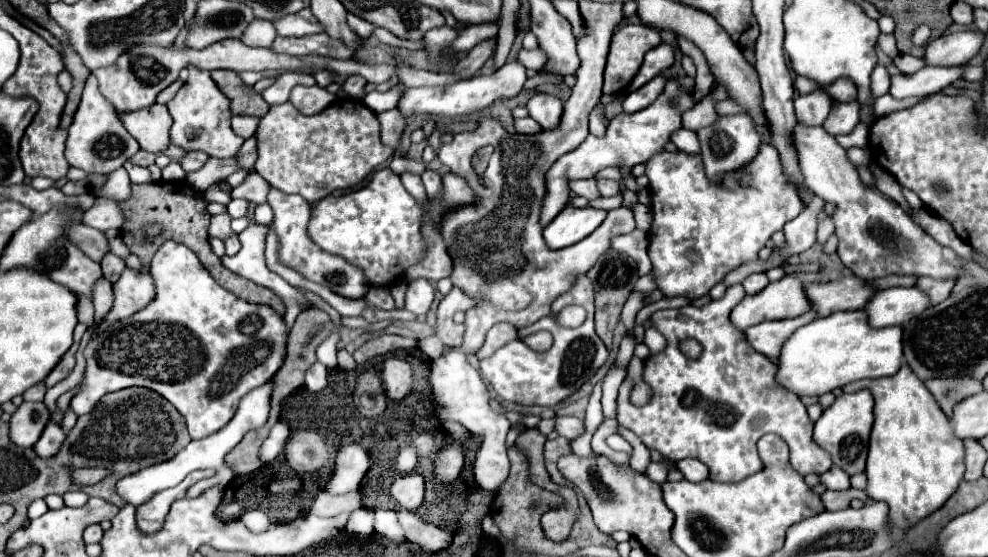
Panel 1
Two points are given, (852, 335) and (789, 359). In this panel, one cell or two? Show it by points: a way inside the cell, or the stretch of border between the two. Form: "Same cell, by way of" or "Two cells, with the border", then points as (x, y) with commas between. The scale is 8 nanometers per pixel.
Same cell, by way of (824, 334)

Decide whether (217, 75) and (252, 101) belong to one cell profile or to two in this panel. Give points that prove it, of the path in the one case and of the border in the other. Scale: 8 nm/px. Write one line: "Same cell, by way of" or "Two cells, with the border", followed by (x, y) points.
Same cell, by way of (234, 92)

